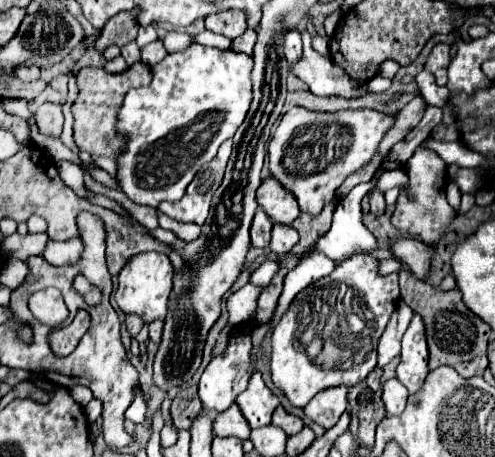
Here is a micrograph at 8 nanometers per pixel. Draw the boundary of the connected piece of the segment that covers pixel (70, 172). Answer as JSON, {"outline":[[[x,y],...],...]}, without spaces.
{"outline":[[[56,162],[56,168],[58,168],[60,178],[66,182],[66,186],[70,186],[82,200],[90,202],[86,182],[84,182],[84,172],[80,170],[80,166],[70,164],[70,162]]]}

